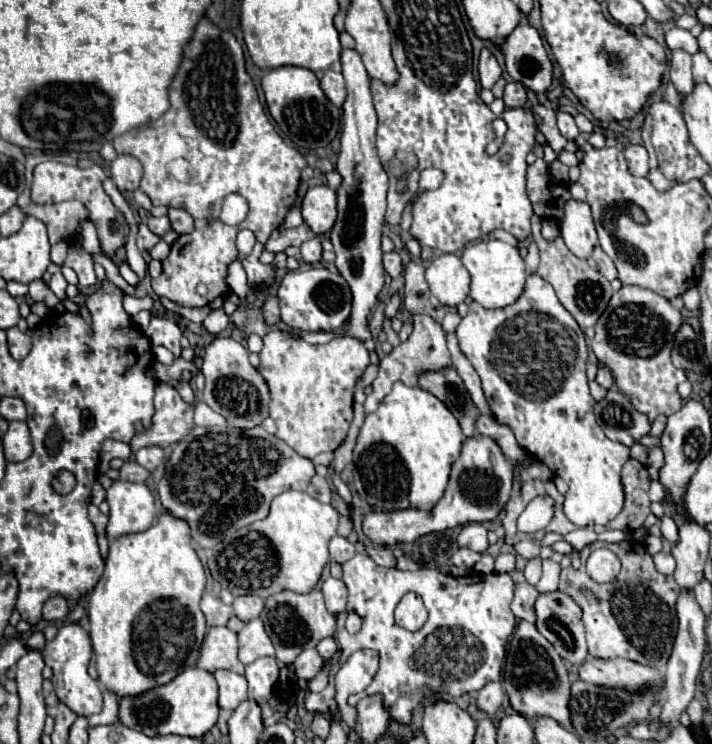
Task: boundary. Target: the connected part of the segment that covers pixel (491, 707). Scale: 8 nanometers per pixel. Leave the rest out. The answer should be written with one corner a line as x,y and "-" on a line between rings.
499,682
485,684
477,694
477,708
487,716
495,716
503,702
503,688

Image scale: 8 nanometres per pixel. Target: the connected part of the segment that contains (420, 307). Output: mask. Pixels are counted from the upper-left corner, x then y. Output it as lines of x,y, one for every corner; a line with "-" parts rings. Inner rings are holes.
409,262
405,266
405,298
403,298
403,304
411,314
431,314
431,318
441,322
445,316
445,306
435,296
431,296
423,272
425,272
423,264

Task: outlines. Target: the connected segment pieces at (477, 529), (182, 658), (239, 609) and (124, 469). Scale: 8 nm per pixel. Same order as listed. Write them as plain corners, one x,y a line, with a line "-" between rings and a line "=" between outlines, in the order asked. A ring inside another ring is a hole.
467,524
457,536
457,546
459,548
469,548
475,552
485,552
489,542
487,542
487,530
481,524
=
165,512
161,514
155,524
145,530
145,532
137,532
137,534
123,534
115,540
111,540
109,544
109,556
105,560
105,572
99,578
99,582
95,584
91,596
89,596
89,636
93,642
93,652
95,652
95,664
97,664
97,672
99,672
99,680
105,688
109,688
111,692
115,692
117,696
127,696
127,694
141,694
143,690
167,684
171,678
175,678
177,674
181,674
185,668
195,666
197,662
197,654
199,654
199,646
203,642
203,636
207,632
207,622
205,622
205,614
199,608
201,596
205,590
205,570
203,564
193,548
193,540
191,540
191,528
187,526
185,520
=
255,594
237,596
233,602
233,610
243,622
247,622
251,618
257,618
263,612
263,598
259,598
=
127,460
119,470
119,478
129,480
129,482
145,482
147,476
149,476
149,472
133,460

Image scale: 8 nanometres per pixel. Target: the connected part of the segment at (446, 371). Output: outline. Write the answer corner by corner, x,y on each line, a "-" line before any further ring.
453,366
421,372
417,384
419,384
419,388
437,396
453,412
453,416
459,420
465,436
475,434
475,420
479,416
479,410
471,402
467,388
463,386
463,380
459,378
459,374

